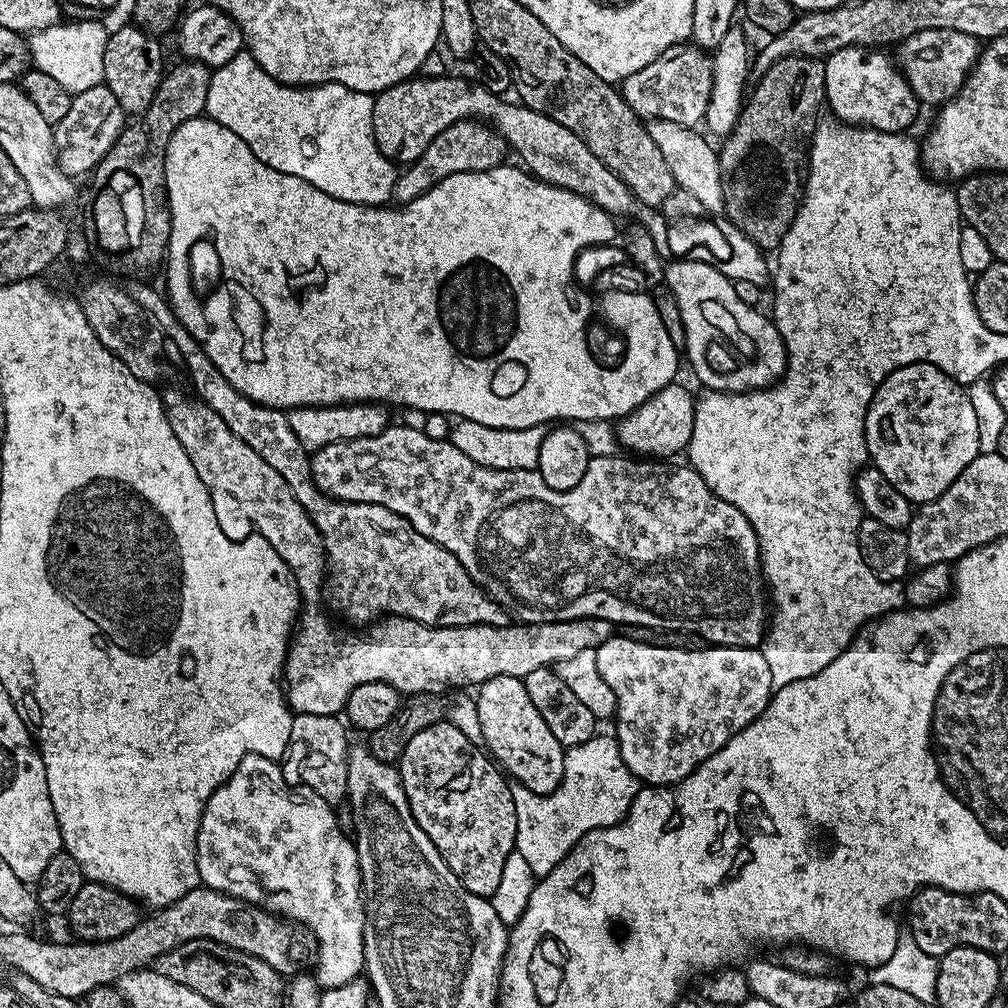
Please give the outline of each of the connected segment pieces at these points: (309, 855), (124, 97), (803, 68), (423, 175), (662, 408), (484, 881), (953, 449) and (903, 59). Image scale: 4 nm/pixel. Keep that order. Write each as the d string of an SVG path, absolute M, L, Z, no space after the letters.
M258 754L244 756L242 762L234 770L234 774L204 804L204 813L200 819L200 829L196 839L196 861L198 862L198 874L203 887L213 888L219 892L224 892L227 896L233 896L239 900L244 900L248 904L257 904L260 908L265 908L268 912L273 912L276 916L293 922L302 922L310 936L316 939L316 944L320 949L316 952L316 972L314 979L321 989L334 988L341 989L347 984L351 984L365 971L364 967L364 931L366 930L366 910L364 909L364 895L362 894L362 874L358 866L358 850L355 839L351 835L343 832L338 826L336 809L326 802L314 790L304 788L303 791L295 792L290 785L284 781L285 769L277 761L270 758L262 758Z
M135 26L120 28L108 37L102 53L104 61L103 84L108 87L110 94L118 98L118 106L126 114L139 114L146 111L150 102L154 102L156 87L164 78L166 63L164 52L160 49L161 41L157 37L148 35Z
M787 56L770 66L768 72L759 77L756 89L751 89L739 123L731 135L719 145L720 177L724 183L724 212L740 227L739 231L752 239L763 250L779 249L782 238L790 230L802 195L802 169L806 164L806 152L796 140L811 137L815 132L818 117L825 107L826 70L824 60L815 56Z
M476 120L451 124L446 130L442 130L442 134L438 134L438 138L434 138L434 142L430 142L430 146L426 146L420 157L397 175L392 195L400 204L410 204L414 198L426 194L450 174L496 168L505 163L504 152L506 153L506 141L487 124Z
M680 382L670 383L655 392L646 402L642 402L642 406L615 421L616 443L621 449L629 448L624 450L637 457L655 458L660 462L667 461L672 458L668 456L676 456L679 452L681 455L694 434L695 409L696 401L693 393L688 393Z
M449 722L426 726L426 730L414 734L414 739L406 745L406 750L400 756L398 771L418 826L426 830L426 838L434 842L446 866L454 870L454 874L463 882L468 892L491 898L502 882L502 866L506 866L516 847L514 801L505 773L477 744L466 738L462 731Z
M911 364L910 366L902 366L898 370L894 370L894 374L890 374L882 382L882 386L878 386L878 390L874 394L874 398L868 407L866 414L866 434L864 435L864 445L868 448L868 459L881 472L886 474L886 485L892 488L900 496L905 496L908 500L913 500L913 505L919 506L929 504L931 500L936 500L952 483L954 478L958 478L958 474L962 474L962 470L966 470L966 466L970 466L970 462L974 462L974 458L981 455L980 443L978 442L978 417L974 414L974 406L970 406L970 398L967 391L957 382L952 380L942 370L938 370L938 366L933 364Z
M922 30L899 45L898 67L921 105L943 106L962 90L982 51L981 41L959 30Z

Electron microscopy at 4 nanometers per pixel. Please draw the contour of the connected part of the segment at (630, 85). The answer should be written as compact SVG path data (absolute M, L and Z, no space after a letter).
M677 46L667 48L650 66L642 66L638 74L630 74L630 78L622 81L622 95L625 102L636 115L645 121L665 120L678 122L687 128L699 125L705 119L707 103L710 102L712 84L712 56L707 51L695 46Z

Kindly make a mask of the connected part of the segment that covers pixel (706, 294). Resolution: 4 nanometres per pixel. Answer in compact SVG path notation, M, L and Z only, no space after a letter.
M704 258L692 259L673 259L665 267L664 284L672 291L674 298L678 298L678 310L682 310L682 326L686 326L683 351L688 352L693 374L704 383L705 389L714 392L753 392L759 388L771 388L788 367L788 351L775 323L765 313L764 317L759 307L746 306L746 302L742 302L734 291L733 281L724 277L716 264Z

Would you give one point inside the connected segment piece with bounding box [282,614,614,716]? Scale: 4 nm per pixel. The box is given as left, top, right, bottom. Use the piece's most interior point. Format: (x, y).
(322, 669)

